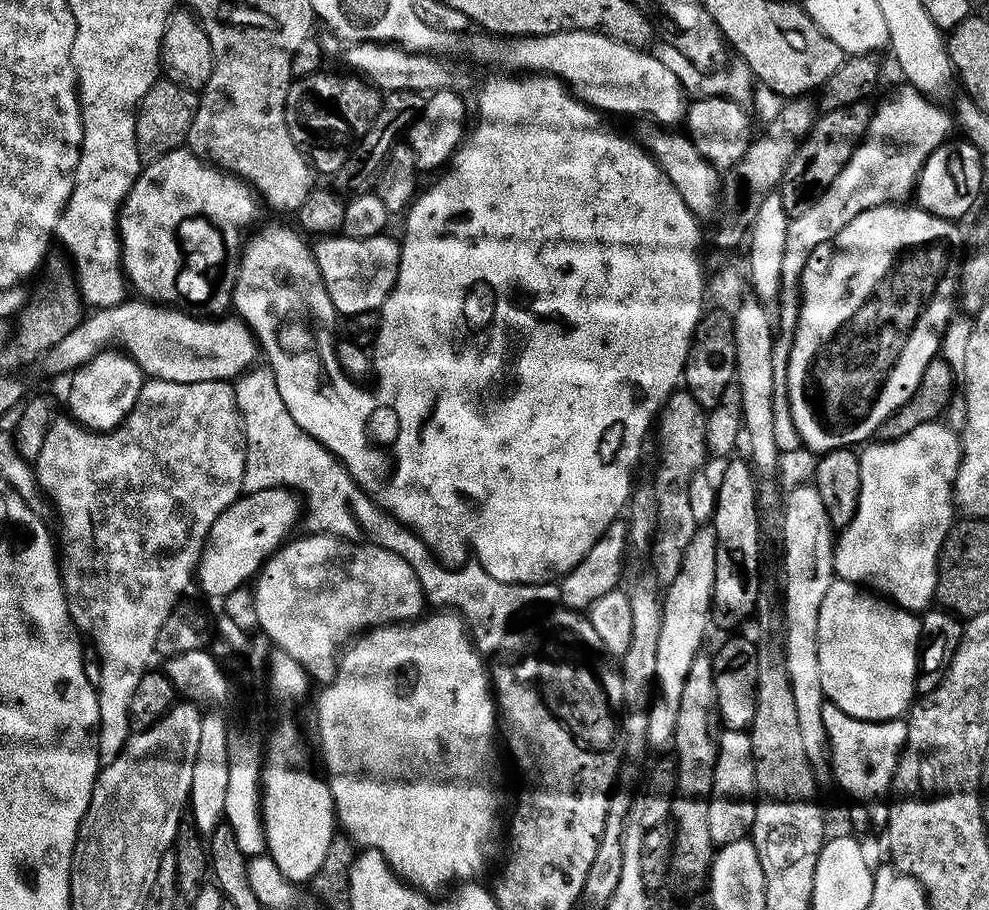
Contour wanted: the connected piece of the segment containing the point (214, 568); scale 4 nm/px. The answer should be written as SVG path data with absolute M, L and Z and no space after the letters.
M267 488L241 494L229 508L218 514L218 518L212 523L208 541L200 551L200 563L196 566L194 576L198 584L200 580L201 590L208 596L223 598L230 595L235 588L245 587L263 568L264 561L293 535L292 527L298 524L301 516L301 497L291 488Z

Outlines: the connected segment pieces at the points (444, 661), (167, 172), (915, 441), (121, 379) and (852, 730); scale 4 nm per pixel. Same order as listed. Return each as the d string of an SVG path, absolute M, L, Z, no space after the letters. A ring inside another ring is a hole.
M430 612L407 622L370 628L343 649L336 665L336 677L329 684L323 685L316 696L316 740L320 743L320 760L324 763L325 772L323 775L332 795L336 818L343 835L361 849L373 848L382 853L393 872L412 887L419 888L425 894L436 894L439 893L436 892L439 888L444 888L447 884L472 882L483 874L484 867L492 856L496 835L500 832L500 768L496 765L498 709L485 657L478 651L470 635L469 625L459 612Z
M187 146L170 150L170 154L162 154L162 158L143 165L118 213L120 262L131 291L133 288L137 297L191 310L204 318L227 313L232 287L236 285L236 269L240 267L244 228L253 227L256 204L257 193L247 180L226 174L224 169L195 156Z
M933 422L918 426L918 430L910 430L910 434L897 440L869 443L860 452L862 490L856 513L834 540L832 561L839 579L867 586L907 612L923 613L933 603L942 542L954 523L954 485L960 469L962 440L951 430L947 423Z
M105 350L103 352L98 352L96 355L86 361L82 367L77 368L75 372L71 373L70 379L72 380L68 384L68 406L72 410L70 412L71 419L75 420L77 423L81 424L83 428L91 428L93 432L111 432L112 429L120 425L120 423L125 420L130 414L130 410L138 402L138 394L142 390L142 386L145 382L145 374L137 364L134 363L131 356L123 350Z
M825 703L822 706L822 722L828 735L830 772L857 801L871 802L889 795L892 775L900 761L900 752L908 737L908 725L903 719L859 720L846 714L838 705Z

